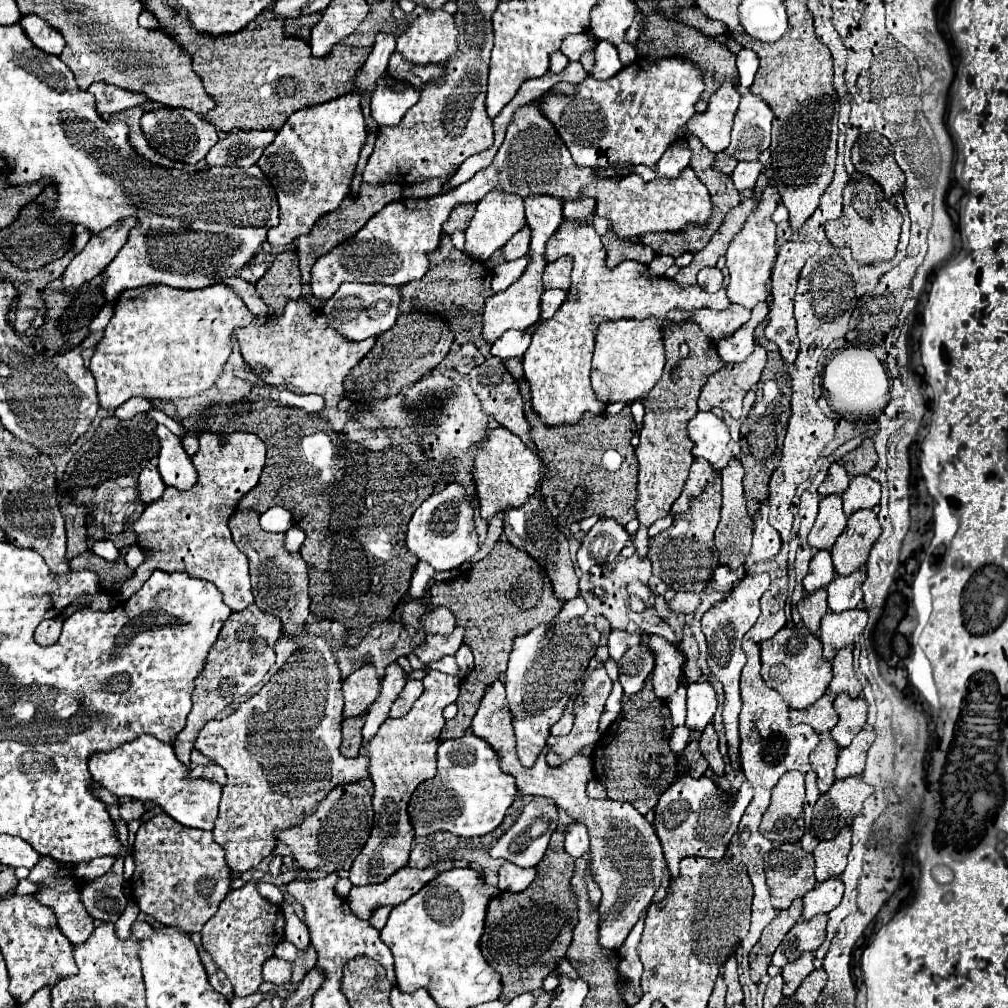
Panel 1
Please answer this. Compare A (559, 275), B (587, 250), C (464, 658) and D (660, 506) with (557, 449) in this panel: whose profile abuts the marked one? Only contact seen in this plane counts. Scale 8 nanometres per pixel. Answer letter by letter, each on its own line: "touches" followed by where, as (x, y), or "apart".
A: apart
B: touches (554, 426)
C: apart
D: touches (636, 484)

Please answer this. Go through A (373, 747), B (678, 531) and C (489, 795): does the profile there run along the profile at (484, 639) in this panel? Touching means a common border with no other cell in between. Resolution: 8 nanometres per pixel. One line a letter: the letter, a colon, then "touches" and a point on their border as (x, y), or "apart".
A: touches (459, 690)
B: apart
C: touches (452, 738)

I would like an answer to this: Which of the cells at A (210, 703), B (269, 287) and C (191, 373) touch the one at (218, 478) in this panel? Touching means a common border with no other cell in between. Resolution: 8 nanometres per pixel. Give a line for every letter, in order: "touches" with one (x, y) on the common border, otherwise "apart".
A: touches (243, 609)
B: apart
C: apart

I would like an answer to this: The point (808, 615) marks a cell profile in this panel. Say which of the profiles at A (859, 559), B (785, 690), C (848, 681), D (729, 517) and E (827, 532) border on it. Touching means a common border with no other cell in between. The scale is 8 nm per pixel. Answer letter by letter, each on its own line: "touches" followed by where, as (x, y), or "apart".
A: apart
B: touches (809, 630)
C: apart
D: apart
E: apart

